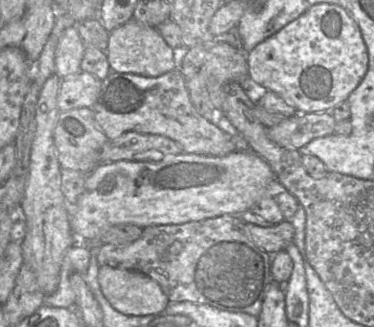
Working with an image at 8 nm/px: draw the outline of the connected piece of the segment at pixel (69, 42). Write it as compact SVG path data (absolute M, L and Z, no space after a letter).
M76 26L68 27L62 34L55 51L55 73L63 78L80 71L85 45Z

